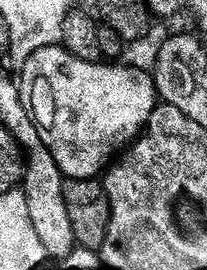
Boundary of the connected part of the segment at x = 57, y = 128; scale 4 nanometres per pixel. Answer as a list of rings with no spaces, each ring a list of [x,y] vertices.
[[[52,46],[37,50],[32,56],[26,57],[24,64],[27,65],[23,68],[21,80],[26,91],[31,91],[31,117],[39,128],[41,141],[67,178],[98,177],[108,161],[142,133],[143,125],[147,123],[149,114],[157,103],[154,75],[150,71],[132,68],[124,62],[86,60],[77,58],[62,46]]]

